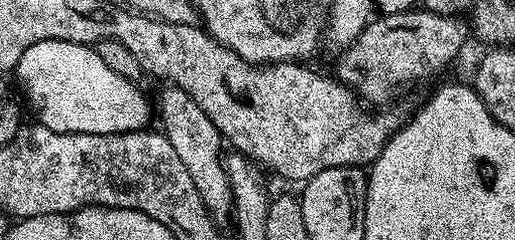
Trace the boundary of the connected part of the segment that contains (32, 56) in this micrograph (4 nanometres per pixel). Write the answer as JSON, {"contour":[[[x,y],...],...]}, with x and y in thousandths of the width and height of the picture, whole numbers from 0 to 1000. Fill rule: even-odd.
{"contour":[[[78,167],[39,233],[31,313],[43,338],[43,375],[58,404],[72,521],[118,558],[239,558],[250,542],[280,542],[293,521],[295,425],[283,413],[274,354],[241,333],[217,300],[184,217],[181,188],[132,167]]]}

